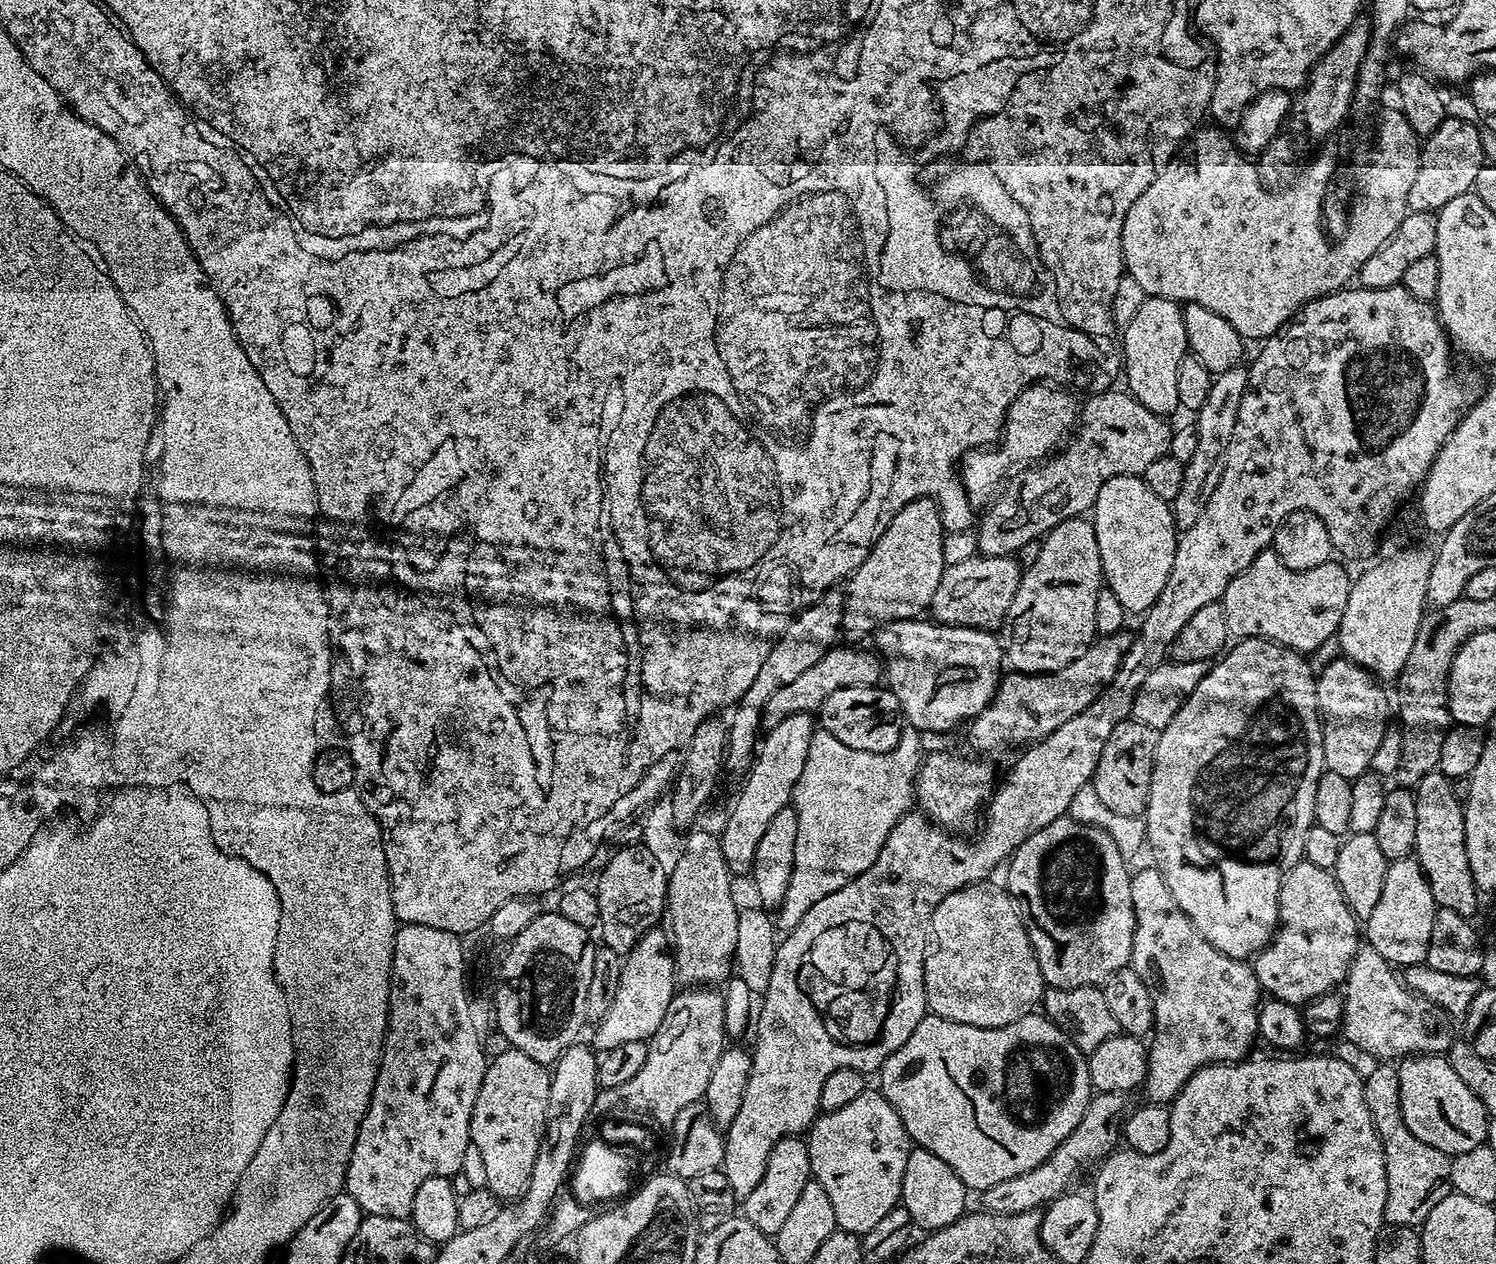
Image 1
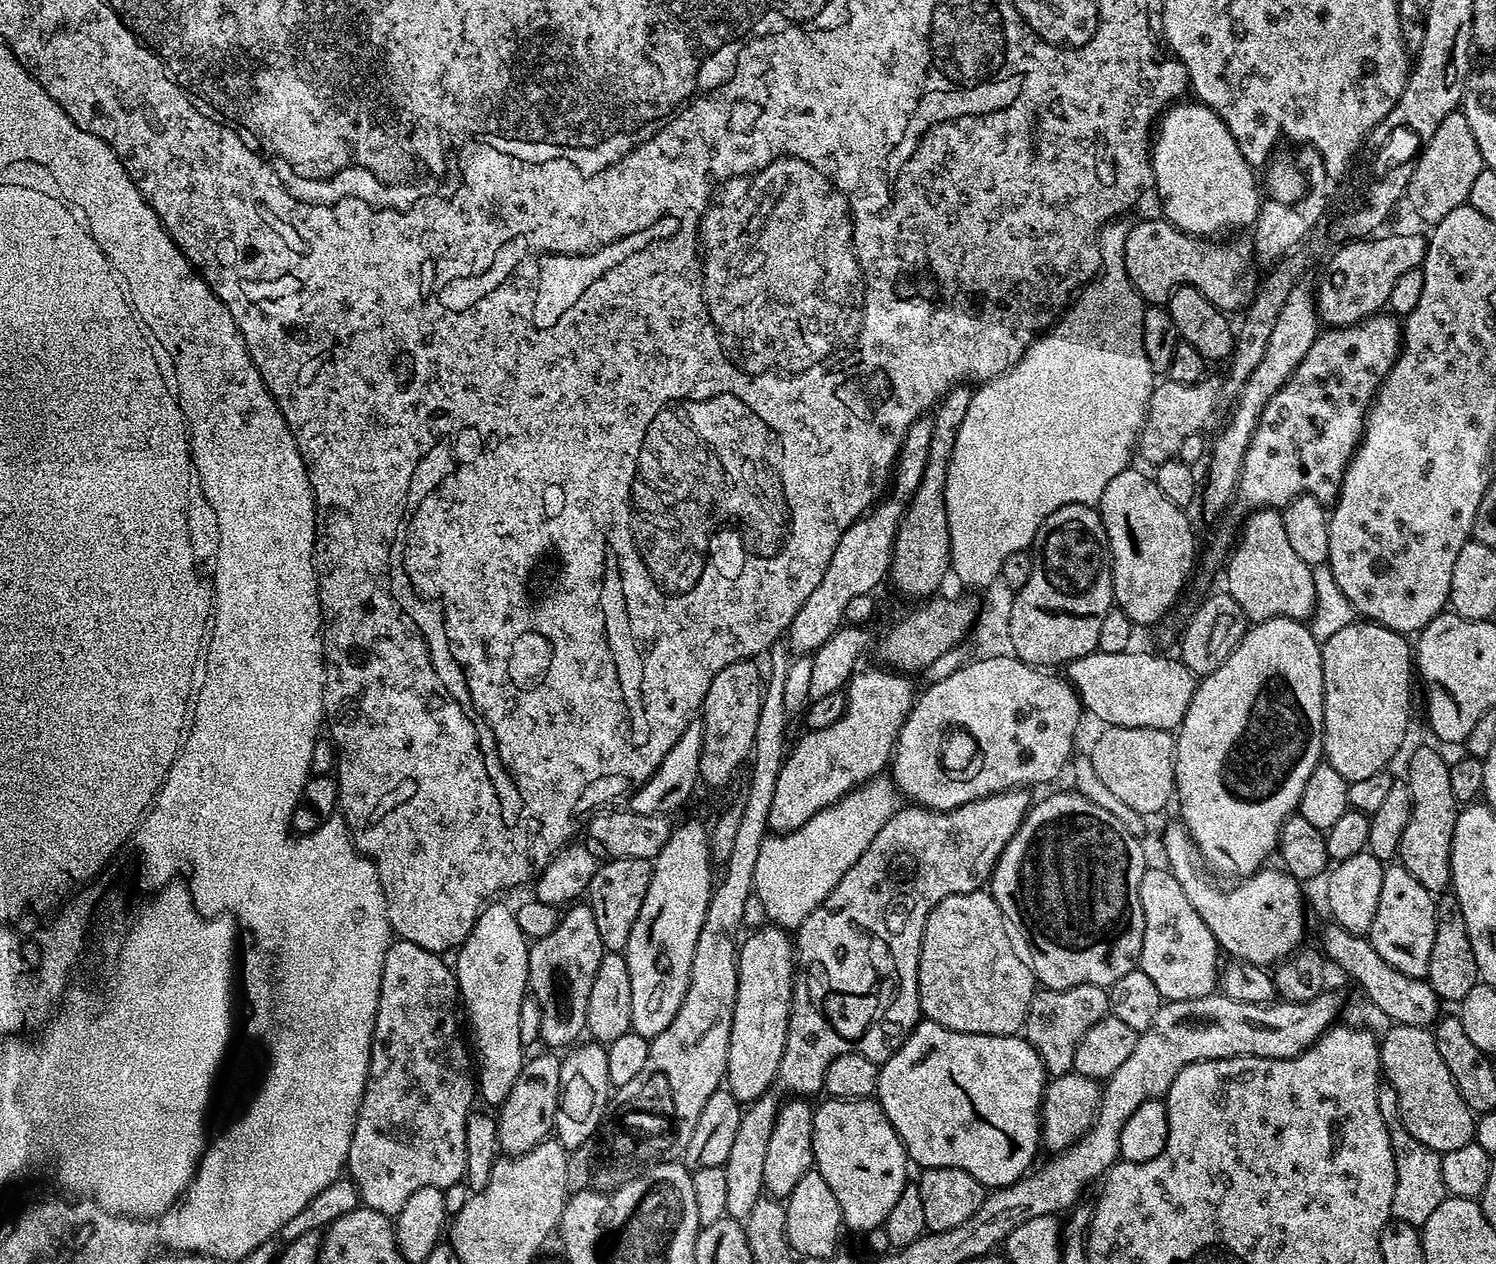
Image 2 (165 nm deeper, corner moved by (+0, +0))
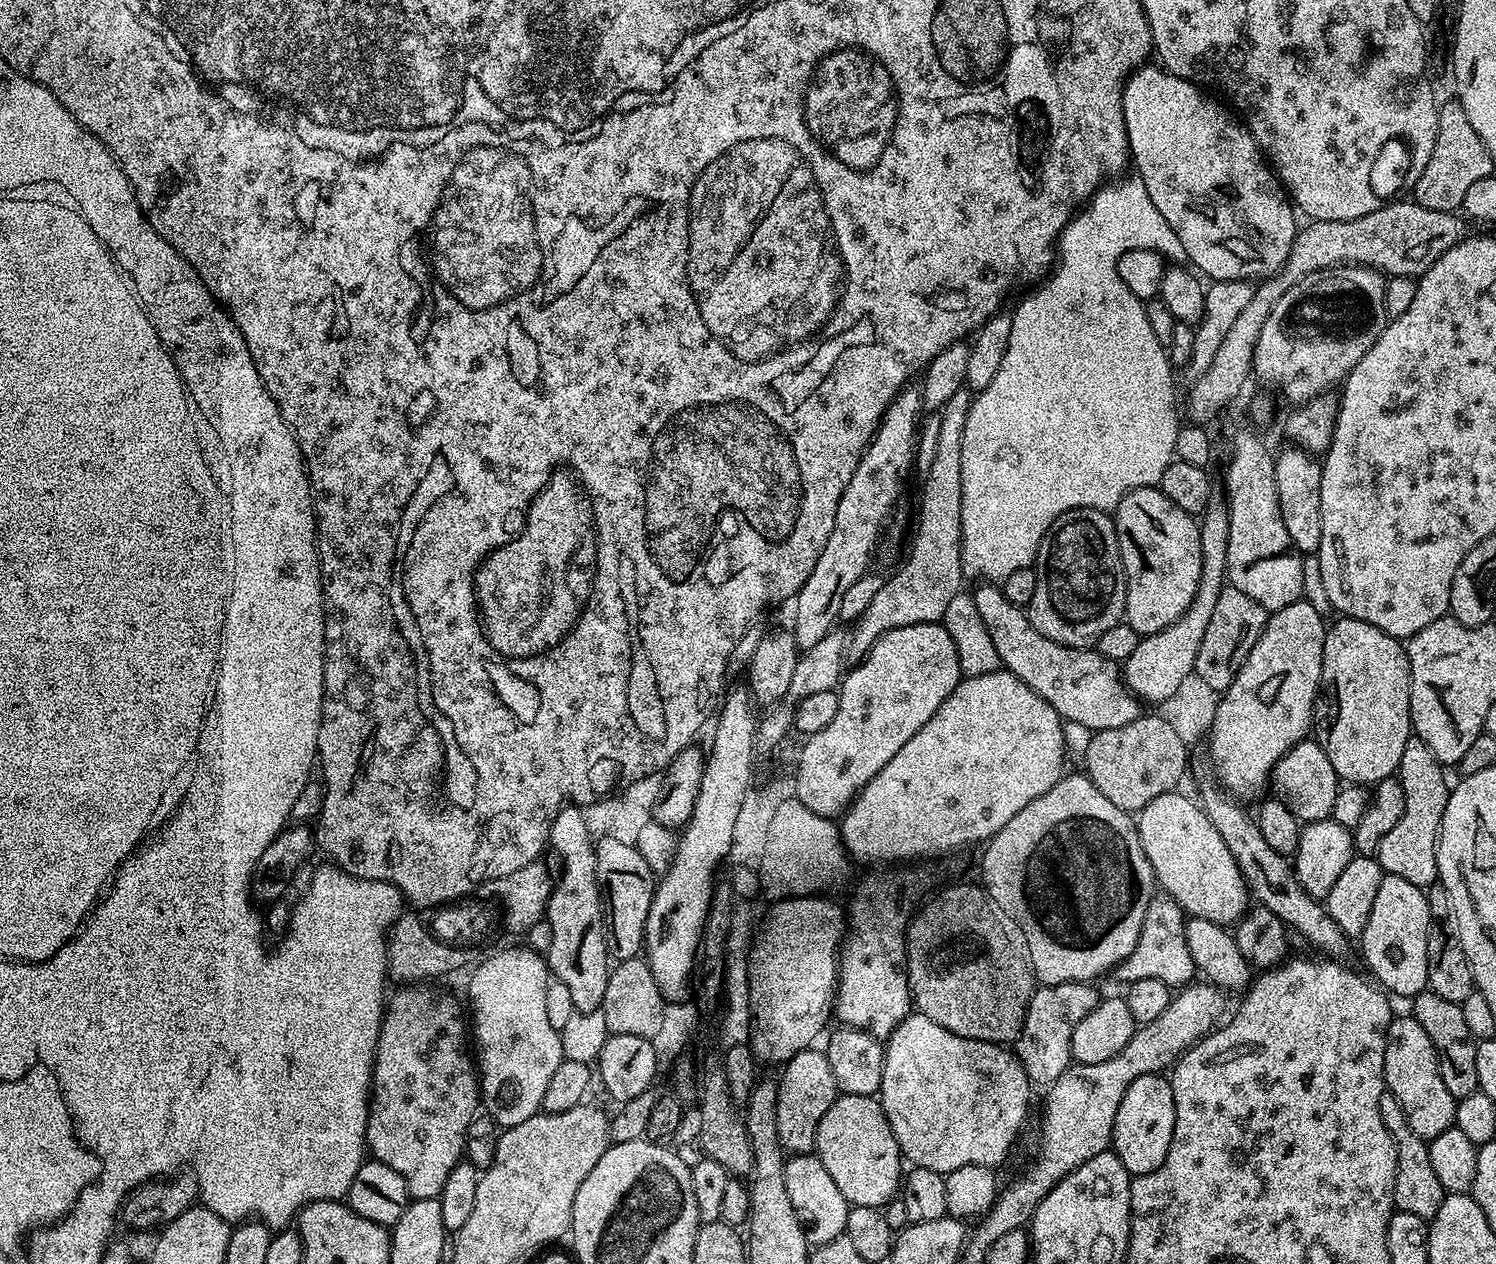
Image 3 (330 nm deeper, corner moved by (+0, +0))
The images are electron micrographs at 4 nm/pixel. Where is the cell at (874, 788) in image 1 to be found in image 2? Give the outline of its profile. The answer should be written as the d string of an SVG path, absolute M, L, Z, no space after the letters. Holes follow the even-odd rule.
M887 775L873 776L865 784L846 793L838 802L814 814L814 818L810 818L810 822L798 830L765 836L762 850L758 850L758 862L754 865L752 887L756 896L762 900L767 919L775 927L799 929L801 922L828 897L830 890L842 882L842 874L846 874L846 870L850 870L850 866L854 866L854 862L866 854L866 846L874 842L874 834L878 834L878 830L882 830L882 826L886 826L897 808L901 807L902 796L897 788L897 782Z

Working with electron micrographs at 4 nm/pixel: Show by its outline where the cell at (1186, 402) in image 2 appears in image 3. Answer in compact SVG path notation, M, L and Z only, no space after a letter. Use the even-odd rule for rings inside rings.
M1393 199L1377 206L1370 214L1353 220L1313 220L1305 223L1297 231L1294 246L1286 254L1286 262L1272 276L1255 285L1250 302L1242 309L1242 314L1234 321L1234 330L1226 334L1214 362L1206 374L1195 377L1192 393L1188 396L1188 412L1193 421L1208 422L1219 408L1224 408L1244 388L1248 376L1253 375L1252 355L1270 310L1302 278L1318 270L1338 268L1341 264L1360 264L1375 272L1390 276L1423 276L1450 246L1463 240L1466 235L1465 221L1456 212L1439 212L1416 203L1415 199Z

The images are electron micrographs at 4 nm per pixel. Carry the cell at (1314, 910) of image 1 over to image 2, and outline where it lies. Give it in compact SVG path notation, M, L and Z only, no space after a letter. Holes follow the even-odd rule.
M1168 822L1164 830L1168 871L1174 874L1174 878L1178 878L1178 886L1182 886L1190 906L1198 910L1198 918L1210 926L1210 934L1214 934L1216 947L1221 953L1233 960L1250 962L1263 968L1286 959L1305 943L1301 881L1295 880L1279 867L1268 866L1253 876L1245 876L1233 883L1236 884L1233 888L1219 888L1215 884L1217 881L1206 871L1200 853L1196 851L1183 823L1175 823Z

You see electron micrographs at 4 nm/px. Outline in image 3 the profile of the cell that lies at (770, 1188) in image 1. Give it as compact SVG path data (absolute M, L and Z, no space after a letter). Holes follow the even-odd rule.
M811 1047L794 1054L794 1058L783 1065L781 1072L784 1073L778 1076L778 1142L788 1154L808 1154L815 1149L818 1126L838 1095L827 1055L816 1051Z

